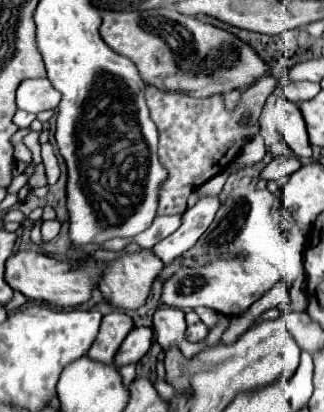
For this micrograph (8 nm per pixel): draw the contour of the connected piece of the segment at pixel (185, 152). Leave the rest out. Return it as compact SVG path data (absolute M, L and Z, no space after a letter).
M261 77L255 85L243 91L241 107L237 111L227 111L221 97L189 99L187 95L165 93L157 91L155 87L147 87L147 107L151 111L153 123L159 129L159 159L169 171L169 179L161 187L159 215L183 213L187 209L189 195L217 173L223 173L233 163L235 153L241 151L243 143L259 133L249 131L249 127L241 127L241 115L245 115L245 111L253 111L253 115L259 115L265 99L277 89L277 85L277 77Z

